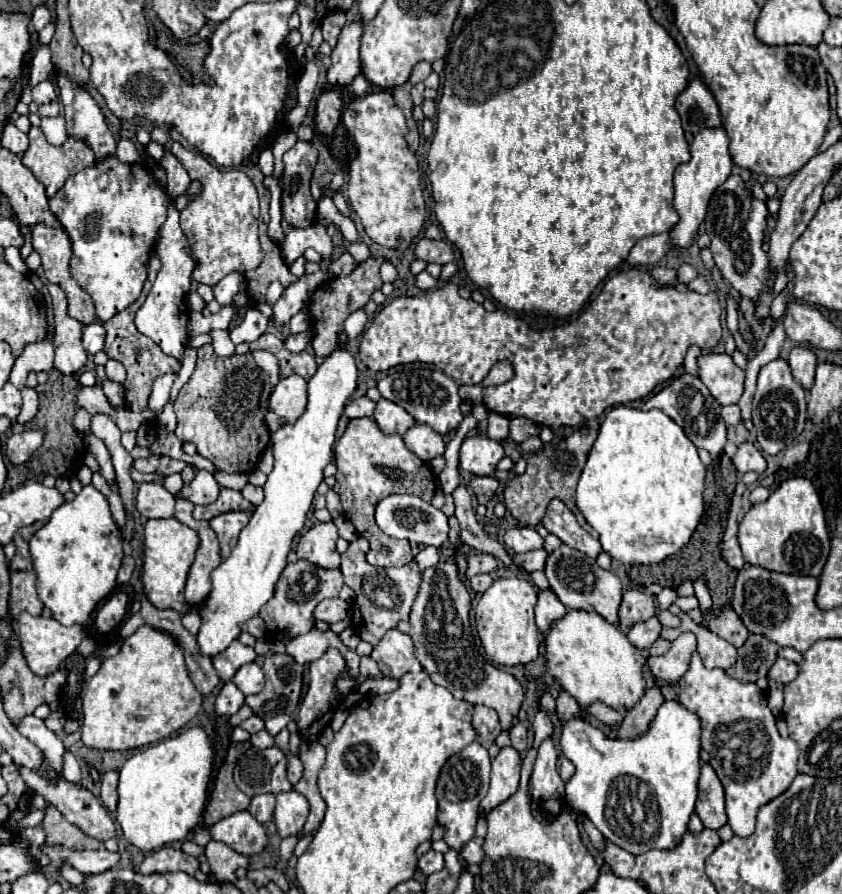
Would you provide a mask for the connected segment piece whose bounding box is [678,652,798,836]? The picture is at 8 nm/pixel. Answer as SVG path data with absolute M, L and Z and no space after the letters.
M696 652L690 660L688 672L678 682L678 700L692 712L698 712L702 720L702 748L710 754L710 766L716 770L724 786L730 828L738 836L750 836L750 832L754 832L754 816L758 808L786 792L786 788L798 774L798 744L792 738L782 738L778 734L776 718L768 708L768 698L764 690L760 690L754 682L740 682L736 678L730 678L724 670L708 670Z

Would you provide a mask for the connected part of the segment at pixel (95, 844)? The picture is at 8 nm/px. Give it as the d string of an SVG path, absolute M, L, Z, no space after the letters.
M46 806L46 816L42 822L42 828L46 832L48 846L64 846L64 848L72 848L72 850L102 848L100 840L86 836L78 826L66 822L64 816L54 806Z

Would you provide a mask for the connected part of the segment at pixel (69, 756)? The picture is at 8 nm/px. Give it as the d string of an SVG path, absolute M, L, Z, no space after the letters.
M66 750L66 754L64 754L62 774L64 774L64 776L66 776L66 780L70 780L70 782L80 782L80 766L78 766L78 762L76 762L74 754L72 754L72 752L68 752L68 750Z

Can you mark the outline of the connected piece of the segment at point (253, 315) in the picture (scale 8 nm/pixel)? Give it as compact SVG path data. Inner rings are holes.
M248 306L242 324L230 330L230 338L234 344L254 342L266 330L266 326L268 326L268 318L256 306Z

